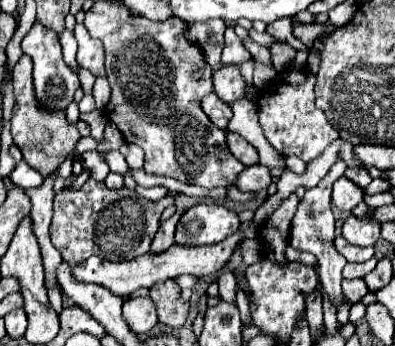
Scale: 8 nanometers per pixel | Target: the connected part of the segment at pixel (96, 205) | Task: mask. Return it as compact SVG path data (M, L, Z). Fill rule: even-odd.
M89 179L81 189L67 187L55 195L55 215L51 221L51 241L61 251L63 259L71 265L81 263L81 261L89 259L91 255L101 255L103 259L109 259L109 261L131 261L133 257L149 253L149 245L159 229L161 213L171 203L173 203L171 195L167 195L159 201L149 201L131 189L125 189L125 187L123 189L107 189L103 183Z

